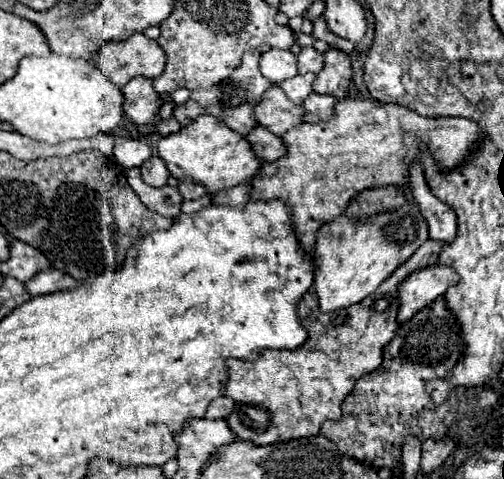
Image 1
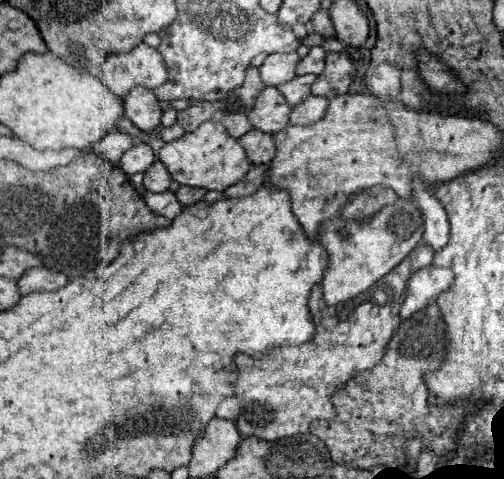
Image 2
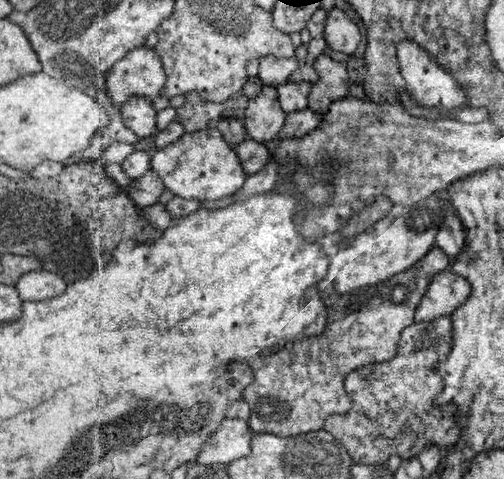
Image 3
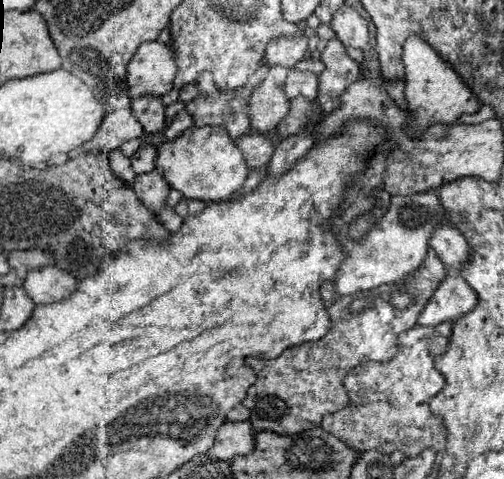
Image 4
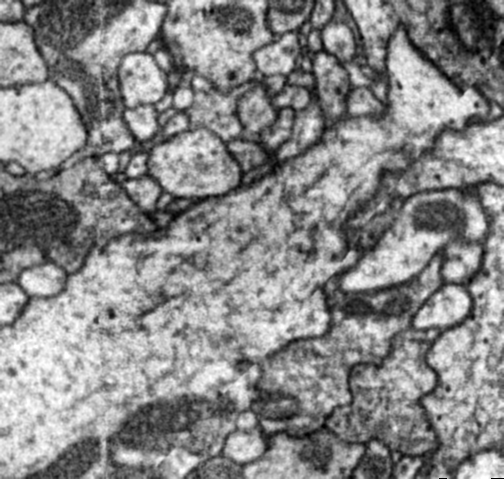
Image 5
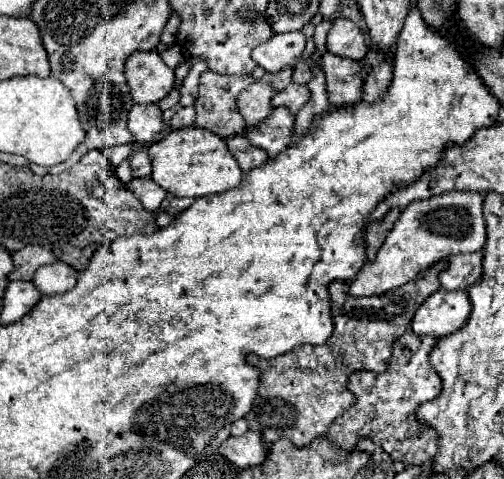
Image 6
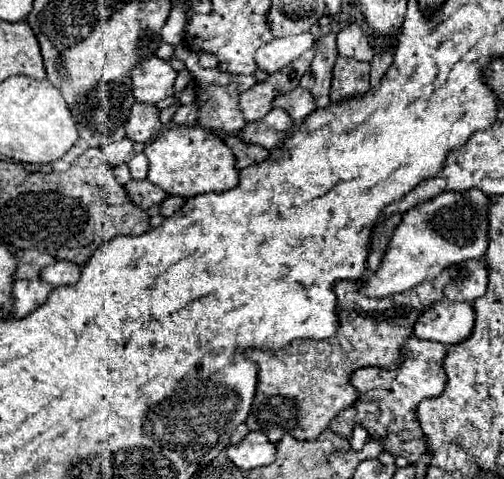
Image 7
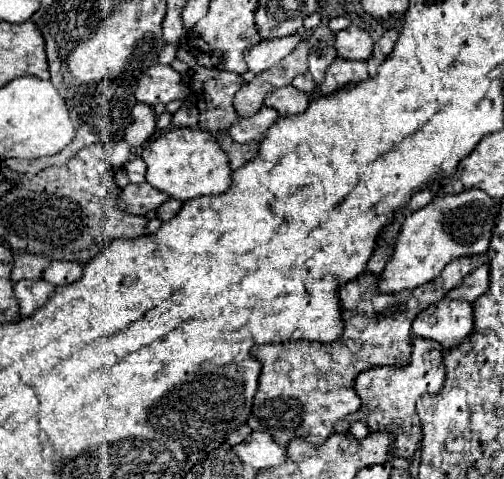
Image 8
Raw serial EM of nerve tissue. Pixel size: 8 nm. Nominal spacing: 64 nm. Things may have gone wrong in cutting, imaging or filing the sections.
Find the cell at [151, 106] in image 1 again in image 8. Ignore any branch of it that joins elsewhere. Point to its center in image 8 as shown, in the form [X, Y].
[143, 120]

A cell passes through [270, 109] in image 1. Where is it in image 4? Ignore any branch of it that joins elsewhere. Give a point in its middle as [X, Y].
[267, 107]

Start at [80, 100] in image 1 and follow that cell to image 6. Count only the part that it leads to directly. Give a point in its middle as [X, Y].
[34, 117]

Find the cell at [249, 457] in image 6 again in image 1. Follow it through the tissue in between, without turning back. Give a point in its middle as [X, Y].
[197, 445]

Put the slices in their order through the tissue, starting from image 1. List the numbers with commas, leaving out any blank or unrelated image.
1, 2, 3, 4, 5, 6, 7, 8

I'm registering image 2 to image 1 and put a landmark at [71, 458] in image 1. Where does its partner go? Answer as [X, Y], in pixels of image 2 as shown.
[75, 460]

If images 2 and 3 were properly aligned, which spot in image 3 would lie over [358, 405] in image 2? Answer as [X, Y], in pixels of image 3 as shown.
[370, 400]

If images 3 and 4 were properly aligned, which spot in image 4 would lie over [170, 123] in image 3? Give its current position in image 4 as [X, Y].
[178, 116]

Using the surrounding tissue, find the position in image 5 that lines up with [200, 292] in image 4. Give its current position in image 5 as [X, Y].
[183, 284]

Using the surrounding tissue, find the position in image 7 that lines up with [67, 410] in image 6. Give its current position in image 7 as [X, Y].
[69, 409]

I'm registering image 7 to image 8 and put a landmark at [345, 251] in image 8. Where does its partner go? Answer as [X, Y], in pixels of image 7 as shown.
[346, 252]

